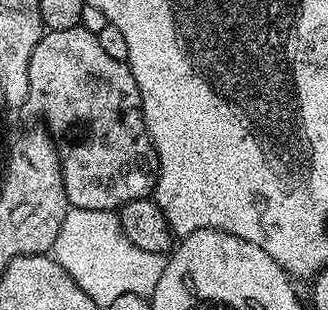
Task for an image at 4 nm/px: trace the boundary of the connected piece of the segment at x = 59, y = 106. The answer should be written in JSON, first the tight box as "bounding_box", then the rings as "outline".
{"bounding_box":[24,27,157,212],"outline":[[[76,27],[71,30],[46,31],[39,38],[35,50],[31,53],[31,66],[27,66],[27,98],[24,111],[30,112],[37,120],[42,120],[44,131],[48,132],[57,146],[57,153],[61,159],[61,173],[63,174],[63,186],[70,205],[83,210],[103,210],[104,212],[117,212],[127,202],[135,202],[145,197],[152,197],[153,189],[157,187],[157,151],[153,140],[149,137],[149,131],[145,125],[145,115],[141,113],[141,91],[133,77],[133,71],[128,63],[119,58],[110,58],[99,46],[97,33],[89,32],[86,28]]]}

